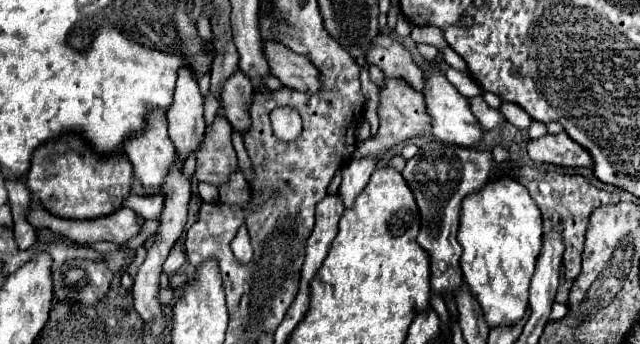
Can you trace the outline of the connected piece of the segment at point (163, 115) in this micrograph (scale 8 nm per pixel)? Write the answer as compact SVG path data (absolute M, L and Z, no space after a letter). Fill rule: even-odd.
M155 110L151 118L147 118L151 126L143 130L143 134L135 134L131 142L127 142L127 158L133 164L135 178L145 186L159 192L169 166L177 158L175 146L167 134L167 112Z

